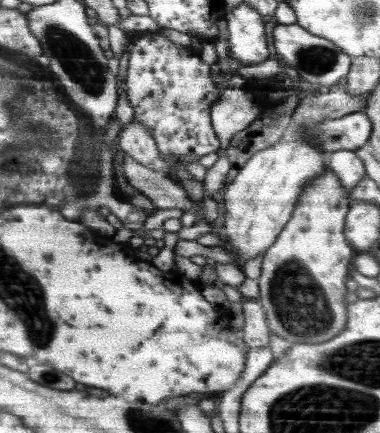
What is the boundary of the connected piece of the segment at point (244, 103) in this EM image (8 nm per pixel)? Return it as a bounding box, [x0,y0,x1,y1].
[212,87,260,150]

